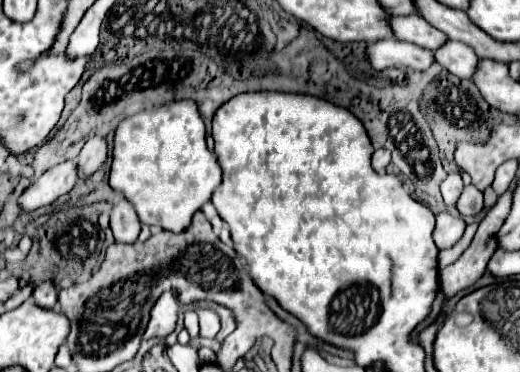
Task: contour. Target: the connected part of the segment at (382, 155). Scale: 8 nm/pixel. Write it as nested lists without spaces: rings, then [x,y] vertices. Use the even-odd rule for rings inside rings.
[[[375,149],[373,153],[373,169],[377,173],[385,173],[385,167],[391,163],[391,153],[387,149]]]

